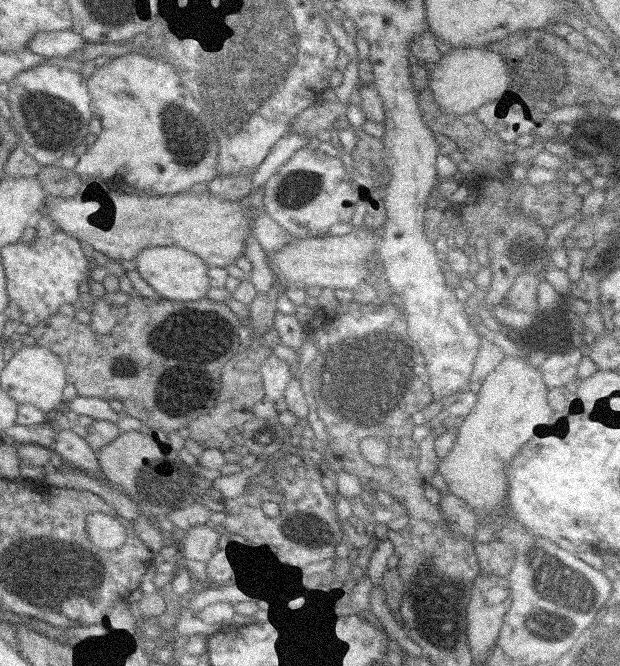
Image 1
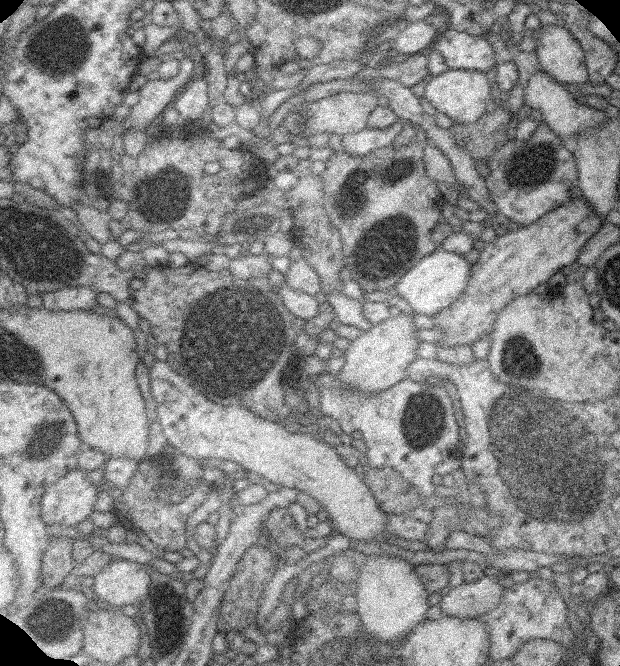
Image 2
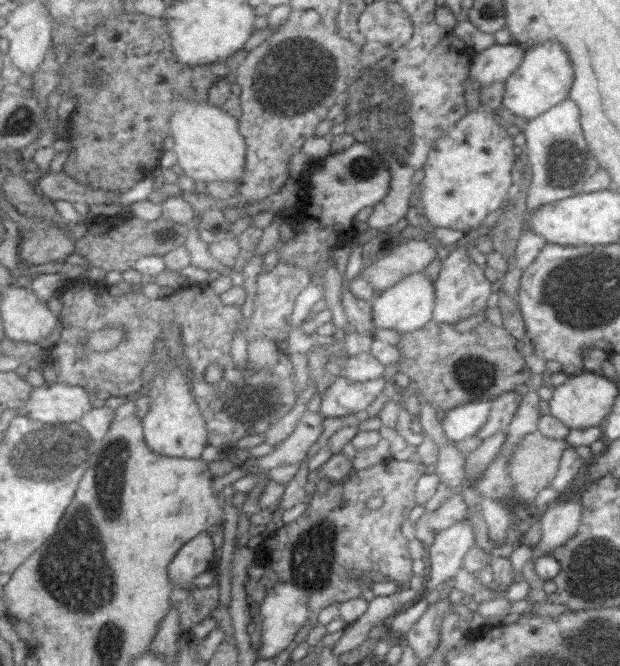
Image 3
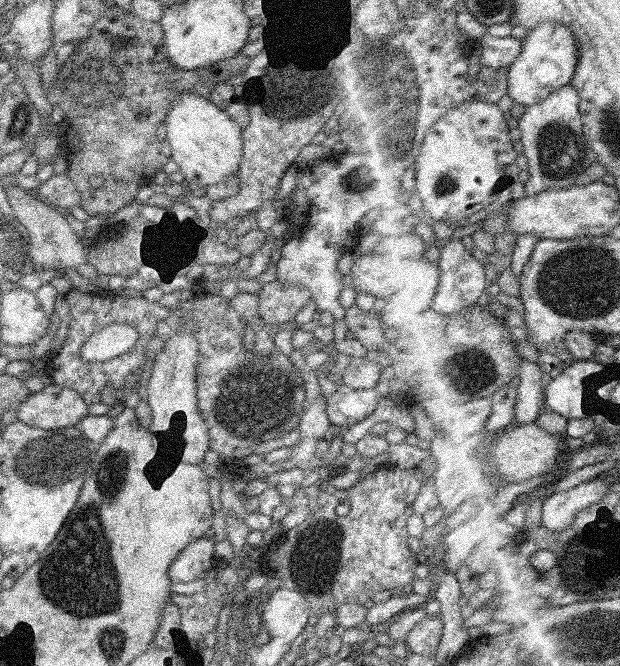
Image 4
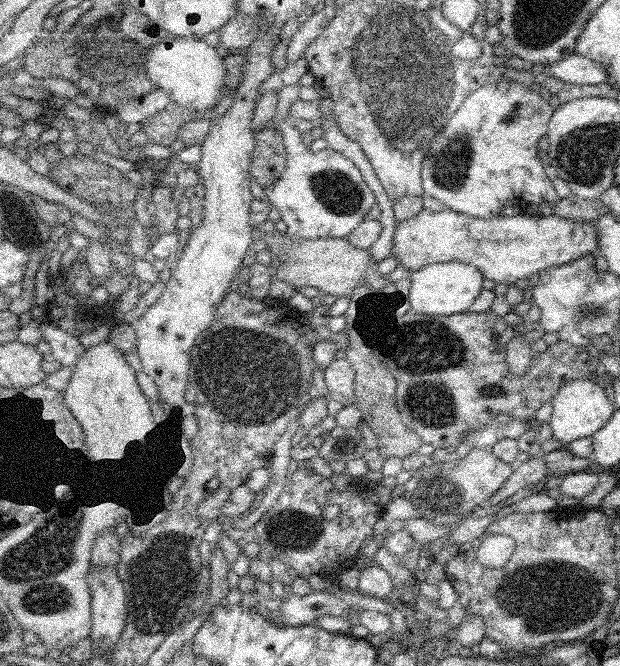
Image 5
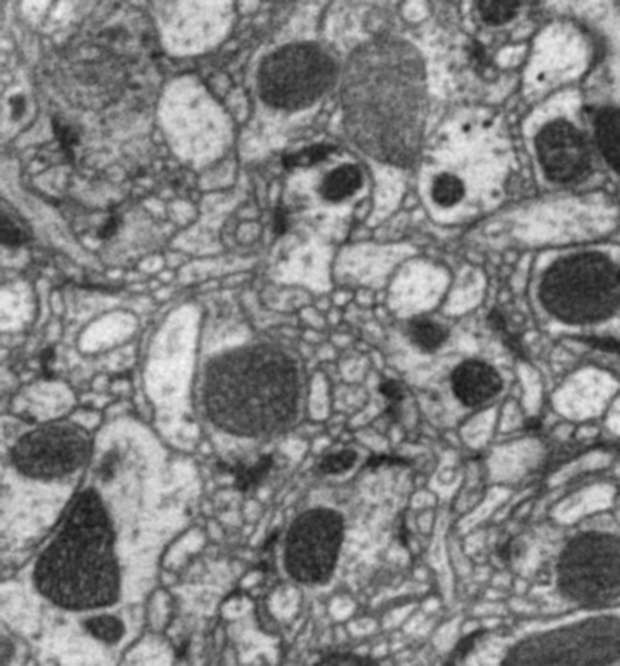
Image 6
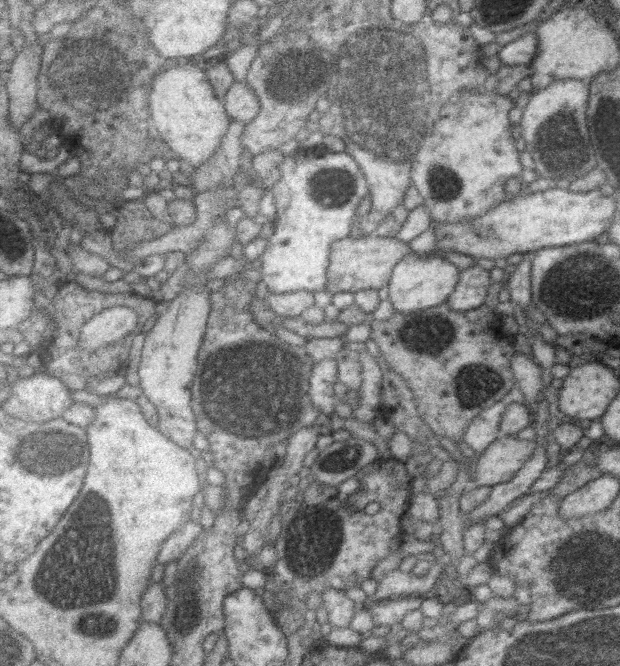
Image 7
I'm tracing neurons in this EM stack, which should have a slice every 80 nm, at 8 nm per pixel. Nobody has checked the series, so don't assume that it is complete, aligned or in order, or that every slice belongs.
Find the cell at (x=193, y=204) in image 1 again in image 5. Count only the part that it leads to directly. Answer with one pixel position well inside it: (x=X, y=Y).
(x=509, y=247)

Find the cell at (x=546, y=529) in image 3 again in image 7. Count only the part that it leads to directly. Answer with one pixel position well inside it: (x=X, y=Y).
(x=598, y=495)

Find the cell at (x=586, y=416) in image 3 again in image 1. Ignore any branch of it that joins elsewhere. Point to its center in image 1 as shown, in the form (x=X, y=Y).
(x=35, y=376)

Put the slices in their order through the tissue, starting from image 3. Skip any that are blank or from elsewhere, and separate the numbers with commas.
3, 4, 6, 7, 2, 5, 1

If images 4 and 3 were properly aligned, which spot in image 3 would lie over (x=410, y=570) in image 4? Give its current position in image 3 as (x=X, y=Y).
(x=407, y=563)

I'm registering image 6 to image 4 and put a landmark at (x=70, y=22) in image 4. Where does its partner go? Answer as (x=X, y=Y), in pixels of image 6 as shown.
(x=67, y=15)

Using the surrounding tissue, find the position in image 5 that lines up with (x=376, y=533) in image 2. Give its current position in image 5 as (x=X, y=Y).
(x=229, y=139)

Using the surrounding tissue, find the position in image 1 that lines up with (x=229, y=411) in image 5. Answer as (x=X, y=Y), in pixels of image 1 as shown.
(x=382, y=419)

